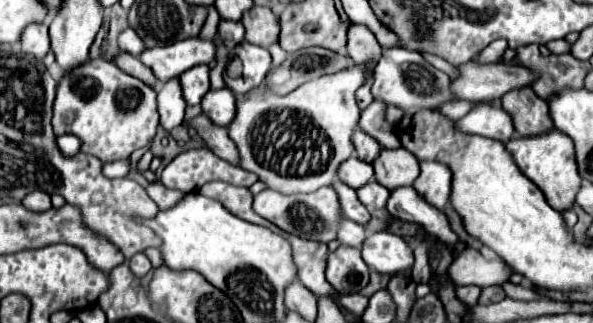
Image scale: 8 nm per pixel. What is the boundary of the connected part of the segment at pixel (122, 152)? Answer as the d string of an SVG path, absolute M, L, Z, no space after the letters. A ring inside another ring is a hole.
M98 59L78 65L60 77L52 117L54 135L74 135L82 141L82 153L98 157L102 163L128 159L136 149L152 143L158 127L156 91L140 79L124 73L112 61Z

